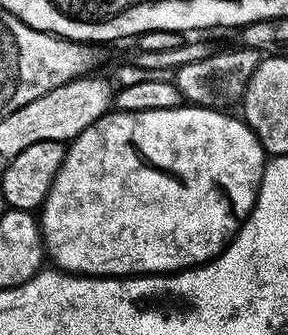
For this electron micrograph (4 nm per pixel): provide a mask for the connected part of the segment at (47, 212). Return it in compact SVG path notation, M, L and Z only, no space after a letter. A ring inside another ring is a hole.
M181 105L170 109L153 111L109 110L94 125L82 129L78 137L67 144L62 169L50 185L50 193L44 206L39 208L38 222L40 234L44 236L44 250L57 268L74 275L95 275L97 277L131 277L134 275L166 275L173 271L184 271L188 267L199 267L209 262L224 250L229 239L236 234L245 217L252 212L256 200L256 188L264 175L266 152L258 137L248 128L243 118L232 116L220 109Z

